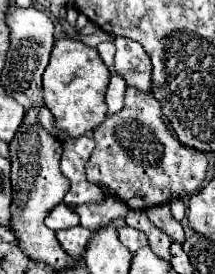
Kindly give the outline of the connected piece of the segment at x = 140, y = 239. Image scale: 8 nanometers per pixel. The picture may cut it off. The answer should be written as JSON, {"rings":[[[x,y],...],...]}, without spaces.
{"rings":[[[125,225],[125,227],[119,227],[117,231],[119,231],[121,243],[123,243],[131,253],[135,253],[139,247],[145,247],[145,245],[147,245],[145,233],[141,233],[141,231],[133,229],[133,227],[127,227],[127,225]]]}

